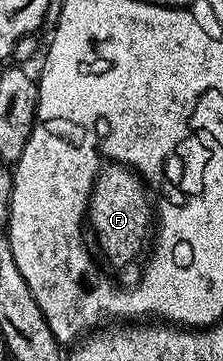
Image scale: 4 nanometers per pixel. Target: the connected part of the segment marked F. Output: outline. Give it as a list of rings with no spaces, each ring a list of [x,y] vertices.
[[[117,164],[103,165],[98,172],[98,178],[90,189],[90,204],[88,207],[88,226],[94,229],[94,238],[102,249],[102,254],[114,266],[126,266],[138,253],[148,246],[148,235],[152,230],[152,198],[148,187],[129,166]]]

